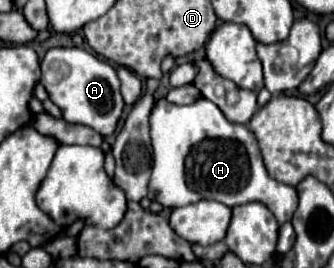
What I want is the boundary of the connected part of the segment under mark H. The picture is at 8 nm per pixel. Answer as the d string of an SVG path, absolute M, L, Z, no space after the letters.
M159 98L151 112L151 142L153 142L153 172L149 180L149 200L157 200L165 208L187 206L205 198L223 202L225 206L261 202L273 212L279 224L291 220L297 208L297 190L269 176L253 132L249 132L245 124L229 122L223 116L223 112L207 98L199 98L187 106L177 106L167 102L165 98Z

